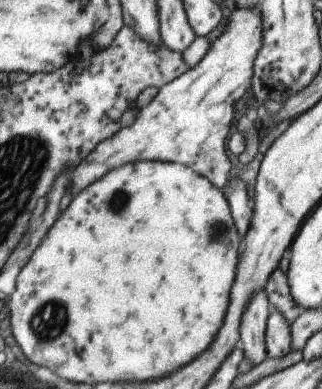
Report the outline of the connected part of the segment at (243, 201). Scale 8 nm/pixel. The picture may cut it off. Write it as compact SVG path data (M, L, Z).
M239 177L231 178L228 185L228 202L244 243L247 232L251 230L253 216L255 216L255 202L247 195L246 183Z

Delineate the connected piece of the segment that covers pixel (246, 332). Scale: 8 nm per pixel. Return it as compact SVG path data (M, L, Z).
M263 290L253 298L242 321L240 346L244 357L253 365L261 365L268 358L266 327L272 312L271 302Z

